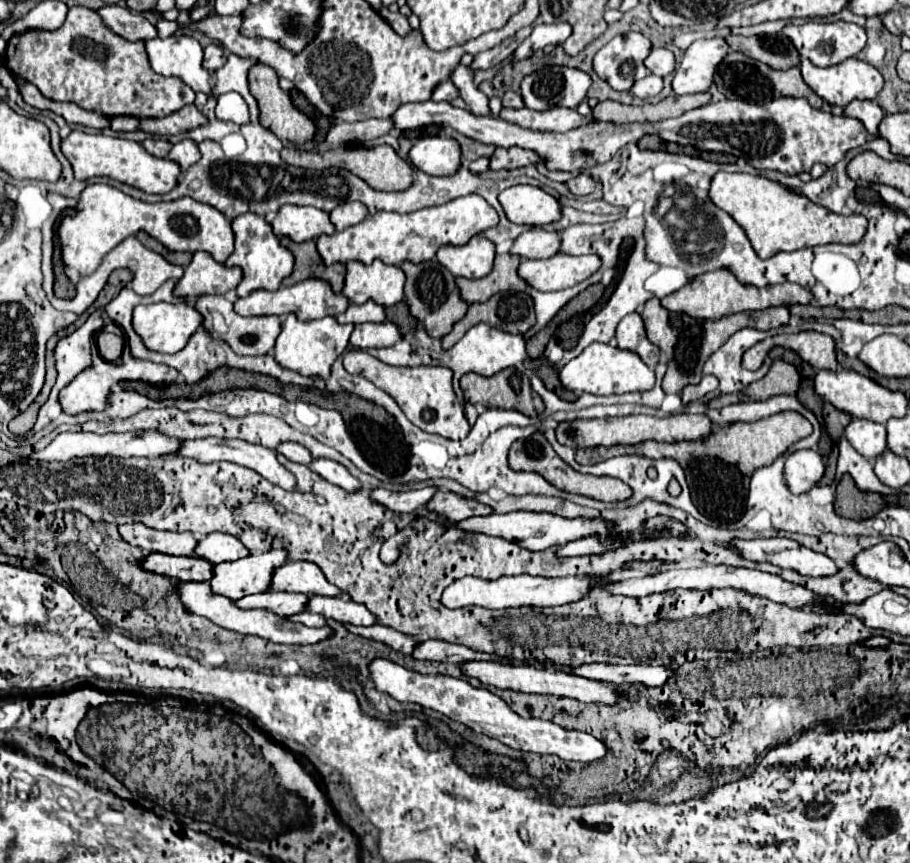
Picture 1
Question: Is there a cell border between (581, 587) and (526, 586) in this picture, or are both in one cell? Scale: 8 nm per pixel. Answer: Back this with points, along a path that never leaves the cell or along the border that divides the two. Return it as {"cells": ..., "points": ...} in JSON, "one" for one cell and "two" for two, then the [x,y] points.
{"cells":"one","points":[[542,581]]}

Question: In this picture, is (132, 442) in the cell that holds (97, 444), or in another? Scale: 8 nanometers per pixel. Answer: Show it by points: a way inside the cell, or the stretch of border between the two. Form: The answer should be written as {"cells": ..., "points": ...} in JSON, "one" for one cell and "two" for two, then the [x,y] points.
{"cells":"one","points":[[115,447]]}

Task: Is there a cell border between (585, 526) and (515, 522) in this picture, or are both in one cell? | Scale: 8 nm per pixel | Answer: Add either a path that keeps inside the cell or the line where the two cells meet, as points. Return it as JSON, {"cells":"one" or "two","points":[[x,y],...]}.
{"cells":"one","points":[[550,529]]}

